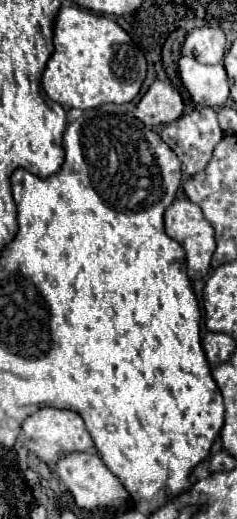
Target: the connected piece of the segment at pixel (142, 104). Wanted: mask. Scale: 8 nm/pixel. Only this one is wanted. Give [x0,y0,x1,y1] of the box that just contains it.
[133,81,183,127]

